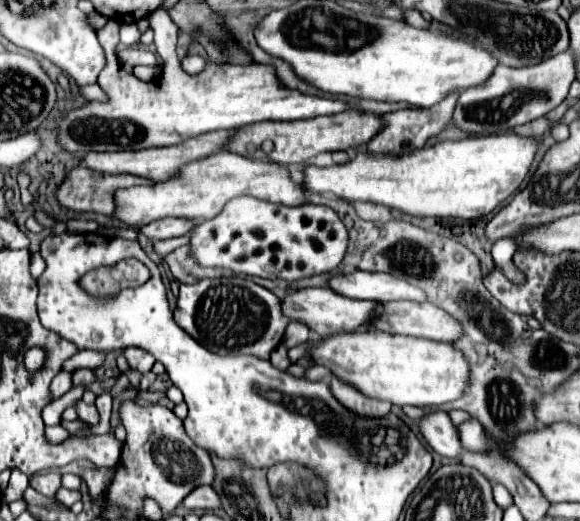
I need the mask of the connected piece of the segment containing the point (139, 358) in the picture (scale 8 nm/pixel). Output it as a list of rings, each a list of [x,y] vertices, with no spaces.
[[[137,347],[125,349],[125,351],[123,351],[123,355],[125,355],[125,359],[127,359],[129,367],[131,367],[131,369],[135,369],[135,371],[141,371],[141,373],[151,371],[151,367],[153,367],[153,363],[155,363],[155,359],[153,359],[147,351],[137,349]]]

